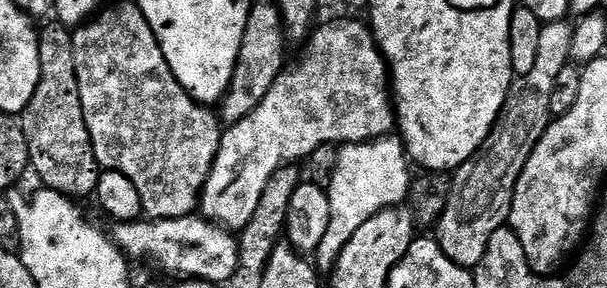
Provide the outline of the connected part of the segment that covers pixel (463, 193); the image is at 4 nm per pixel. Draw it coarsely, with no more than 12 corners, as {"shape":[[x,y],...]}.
{"shape":[[574,24],[542,26],[480,149],[452,176],[439,242],[473,269],[509,222],[554,118]]}

